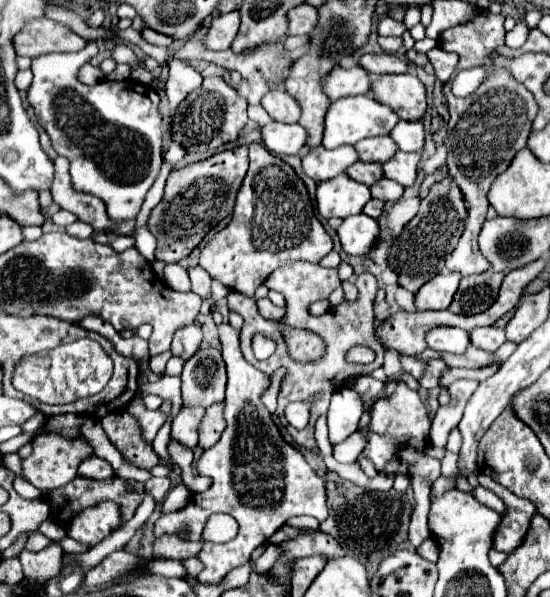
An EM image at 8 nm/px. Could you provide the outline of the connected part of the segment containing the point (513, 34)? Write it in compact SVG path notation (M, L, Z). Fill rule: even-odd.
M516 23L516 27L506 35L506 45L512 47L512 49L518 49L526 43L526 37L528 37L528 27L526 23Z

